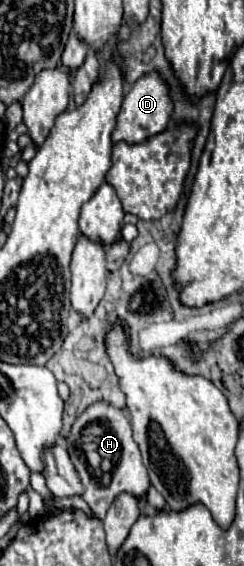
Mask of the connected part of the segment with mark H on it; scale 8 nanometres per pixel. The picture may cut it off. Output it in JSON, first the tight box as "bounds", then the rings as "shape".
{"bounds":[67,402,151,520],"shape":[[[97,402],[89,406],[73,424],[71,434],[67,436],[67,452],[75,464],[79,478],[85,486],[83,500],[89,504],[93,514],[103,520],[111,502],[119,494],[135,494],[141,502],[141,514],[145,514],[147,492],[151,488],[147,468],[141,462],[139,446],[131,436],[131,422],[125,418],[125,412],[109,406],[107,402]]]}

